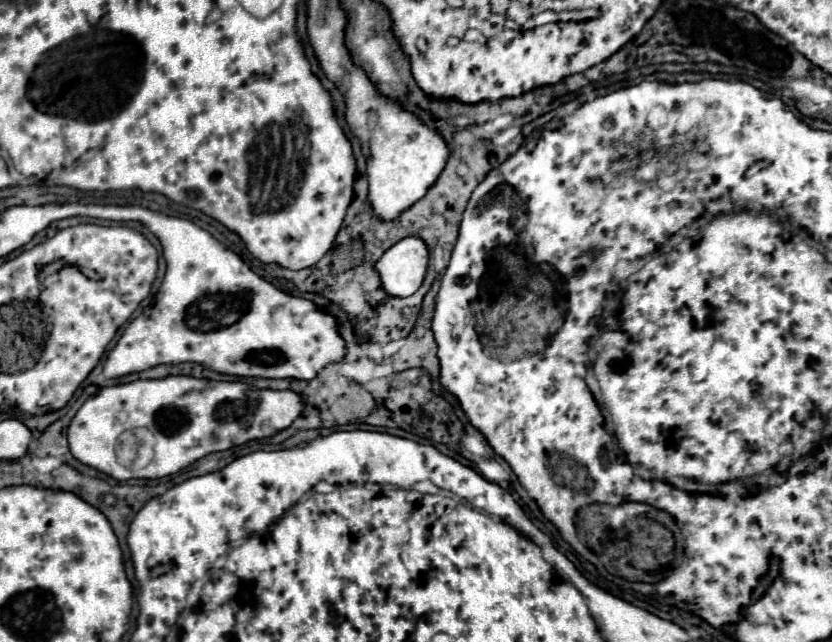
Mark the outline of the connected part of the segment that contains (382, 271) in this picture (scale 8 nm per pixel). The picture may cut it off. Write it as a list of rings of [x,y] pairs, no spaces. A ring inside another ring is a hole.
[[[405,237],[389,247],[375,265],[383,291],[391,297],[413,295],[425,279],[427,261],[429,251],[419,237]]]

